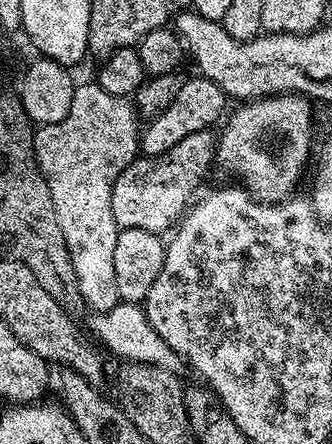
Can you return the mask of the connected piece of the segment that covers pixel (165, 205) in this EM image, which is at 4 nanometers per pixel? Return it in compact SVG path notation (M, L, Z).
M212 128L195 131L195 135L179 139L171 151L154 157L139 155L121 172L111 187L111 215L115 215L118 230L138 229L165 235L180 222L187 206L194 200L193 192L200 187L209 168L214 168L217 137L213 132Z

